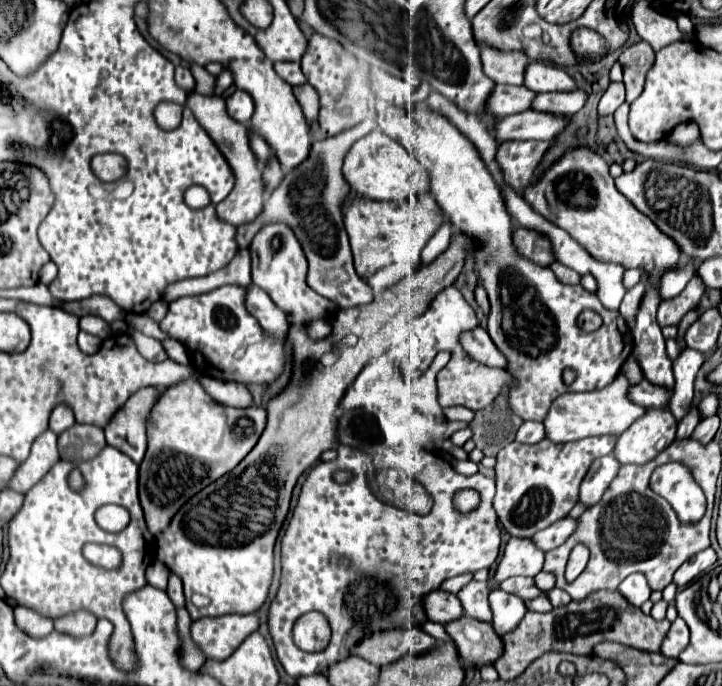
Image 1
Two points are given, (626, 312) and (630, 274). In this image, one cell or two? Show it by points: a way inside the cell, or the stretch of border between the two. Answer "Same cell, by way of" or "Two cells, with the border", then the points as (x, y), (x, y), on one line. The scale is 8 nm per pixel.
Two cells, with the border (627, 291), (630, 290), (632, 286), (636, 286), (638, 282), (644, 279)

